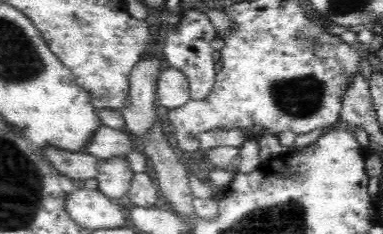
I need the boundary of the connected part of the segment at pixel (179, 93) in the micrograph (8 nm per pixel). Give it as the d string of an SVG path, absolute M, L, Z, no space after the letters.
M169 67L157 78L155 104L167 109L185 106L189 99L188 90L189 82L184 71Z

